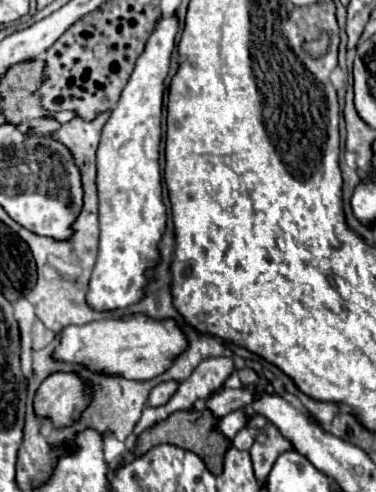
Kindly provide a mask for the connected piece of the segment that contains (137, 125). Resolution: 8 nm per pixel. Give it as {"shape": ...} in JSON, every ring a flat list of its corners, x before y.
{"shape":[[178,16,158,20,146,40,142,56,122,90,118,106,102,128,98,146,98,198,100,198,100,246,98,260,90,276,86,302,98,312,122,310,138,304,146,296,146,272,158,266,158,244,166,232,166,206,162,200,160,142,162,142,162,94,170,70]]}

